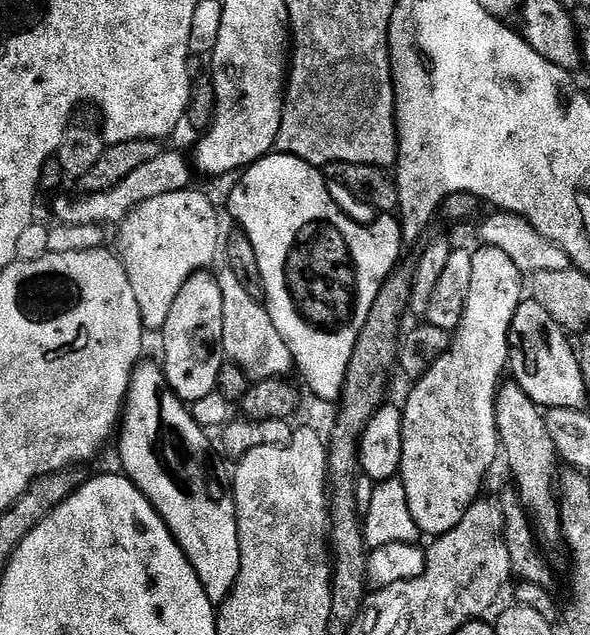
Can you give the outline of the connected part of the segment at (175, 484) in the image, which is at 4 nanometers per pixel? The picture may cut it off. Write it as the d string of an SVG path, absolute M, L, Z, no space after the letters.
M148 360L138 362L133 368L133 378L129 381L123 421L119 426L120 469L152 502L185 551L185 557L199 576L207 596L215 604L220 604L227 600L227 596L235 588L241 567L237 515L232 505L220 506L209 495L209 486L205 483L204 476L197 474L187 455L172 454L169 451L165 424L183 425L186 410L181 398L170 389L162 367Z

